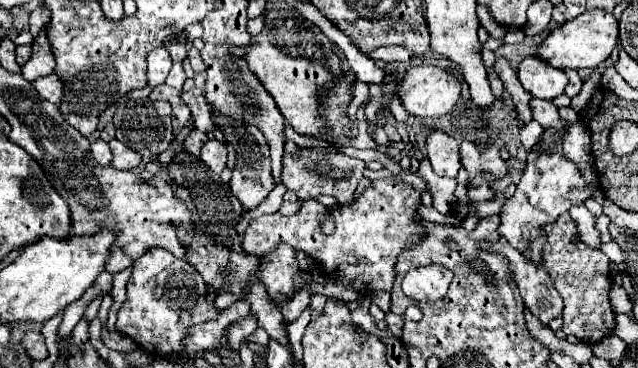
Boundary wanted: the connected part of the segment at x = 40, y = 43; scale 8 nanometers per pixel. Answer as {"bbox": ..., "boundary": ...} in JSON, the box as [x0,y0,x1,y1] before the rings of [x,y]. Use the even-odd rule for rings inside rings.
{"bbox":[21,25,53,81],"boundary":[[[47,25],[35,37],[35,41],[33,41],[31,47],[33,47],[33,55],[21,67],[21,73],[25,75],[27,81],[33,81],[37,77],[53,73],[53,53],[49,51],[49,43],[47,43]]]}

